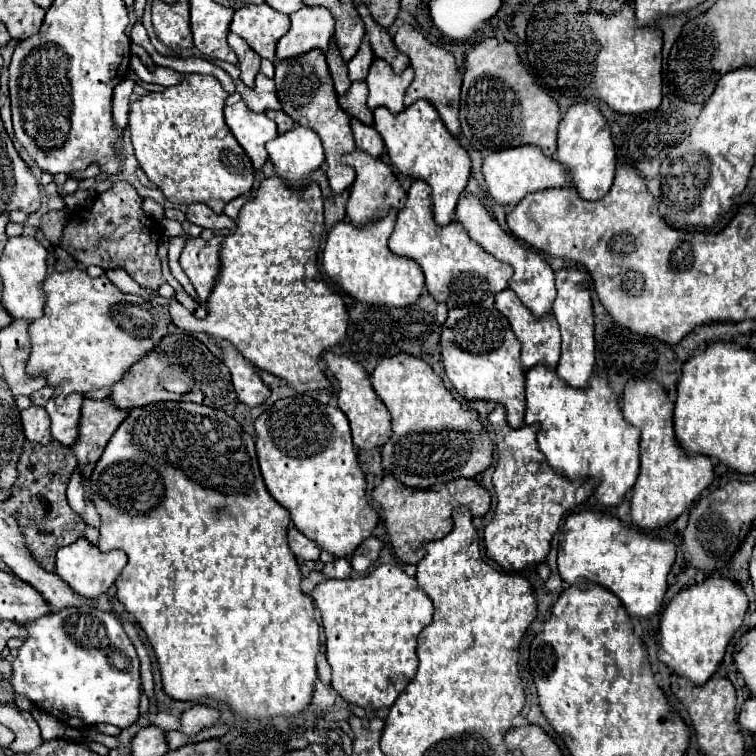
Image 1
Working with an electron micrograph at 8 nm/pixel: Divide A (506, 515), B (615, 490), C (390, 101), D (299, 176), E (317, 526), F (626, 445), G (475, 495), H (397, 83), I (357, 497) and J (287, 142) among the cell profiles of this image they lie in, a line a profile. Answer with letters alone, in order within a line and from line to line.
A
B F
C H
D J
E I
G

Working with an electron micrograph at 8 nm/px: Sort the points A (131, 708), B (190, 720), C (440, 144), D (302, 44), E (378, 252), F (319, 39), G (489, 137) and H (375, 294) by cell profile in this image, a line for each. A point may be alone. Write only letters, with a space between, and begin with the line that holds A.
A
B
C
D F
E H
G

